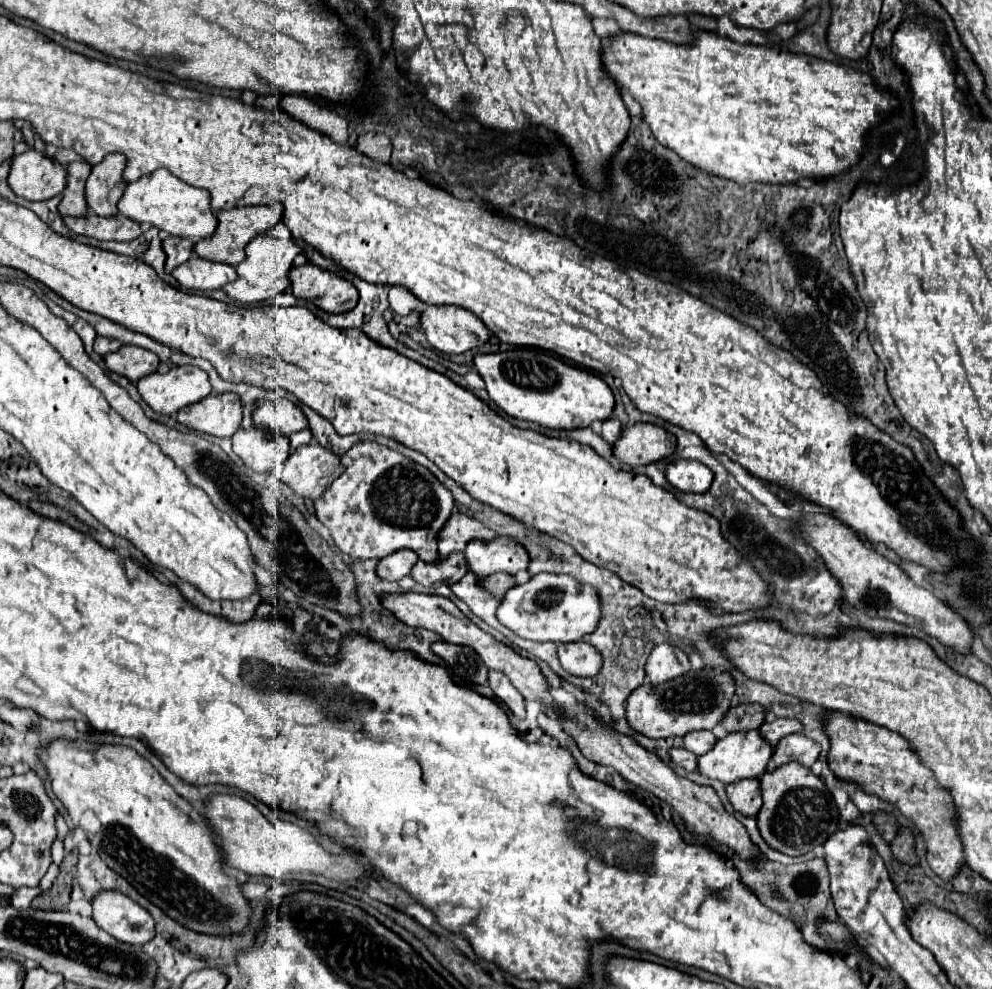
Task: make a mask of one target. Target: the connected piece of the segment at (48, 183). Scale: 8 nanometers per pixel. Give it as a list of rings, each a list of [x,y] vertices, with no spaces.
[[[26,150],[12,158],[8,186],[26,200],[48,200],[66,188],[66,170],[46,154]]]

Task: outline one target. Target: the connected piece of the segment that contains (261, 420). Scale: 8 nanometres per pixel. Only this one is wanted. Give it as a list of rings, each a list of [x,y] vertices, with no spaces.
[[[278,398],[272,402],[262,402],[254,408],[254,426],[262,430],[266,426],[272,434],[278,432],[282,436],[290,436],[308,428],[308,418],[296,404],[286,398]]]

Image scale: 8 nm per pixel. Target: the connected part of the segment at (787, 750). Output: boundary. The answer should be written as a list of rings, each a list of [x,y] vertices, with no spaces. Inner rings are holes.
[[[790,734],[776,744],[772,760],[776,762],[776,766],[782,766],[786,762],[800,762],[802,766],[810,768],[816,762],[818,754],[820,748],[812,740],[802,734]]]

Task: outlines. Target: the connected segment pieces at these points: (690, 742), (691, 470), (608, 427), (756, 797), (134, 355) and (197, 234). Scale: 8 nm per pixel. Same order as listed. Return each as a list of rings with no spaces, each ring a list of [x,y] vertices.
[[[698,730],[698,732],[688,732],[684,736],[684,746],[686,750],[694,752],[696,756],[702,756],[702,752],[708,752],[716,744],[716,736],[710,730]]]
[[[670,460],[666,466],[666,480],[682,492],[706,492],[712,484],[712,472],[694,460]]]
[[[614,418],[604,420],[604,422],[602,422],[602,438],[604,438],[608,444],[612,444],[614,438],[618,438],[618,436],[620,436],[620,422],[614,420]]]
[[[756,778],[740,780],[740,782],[726,786],[726,794],[728,794],[728,800],[734,806],[734,810],[740,812],[742,816],[756,816],[762,806],[760,784]]]
[[[122,346],[118,352],[104,356],[106,368],[116,372],[130,382],[138,382],[146,374],[154,374],[160,366],[160,360],[154,352],[138,348],[138,346]]]
[[[166,168],[156,170],[148,176],[142,176],[140,180],[132,182],[122,200],[118,202],[118,210],[138,222],[138,224],[152,224],[158,230],[168,232],[170,236],[180,236],[180,238],[188,238],[192,242],[200,242],[204,238],[210,238],[212,232],[216,230],[216,214],[210,208],[210,194],[202,188],[194,188],[190,184],[186,184],[184,180],[176,178],[172,172],[168,172]]]

